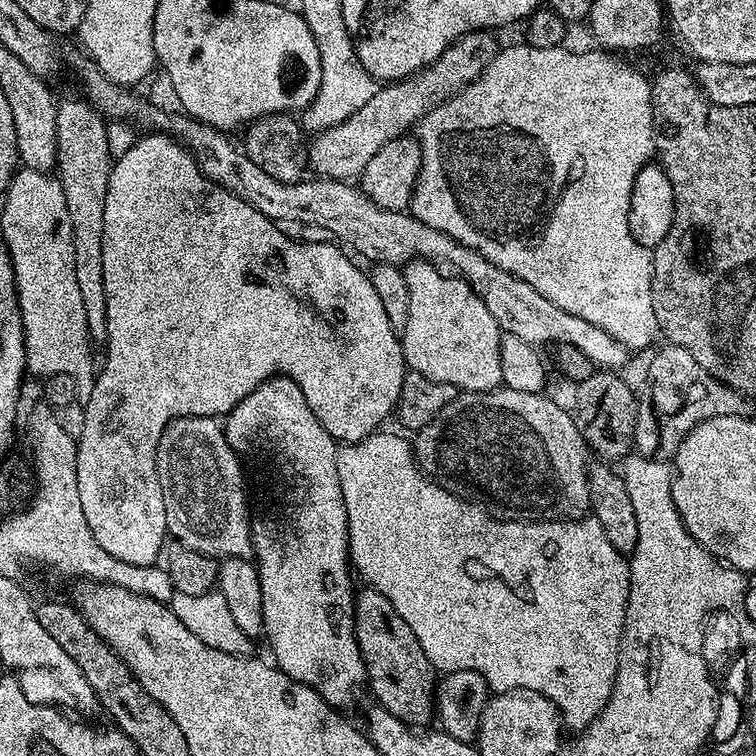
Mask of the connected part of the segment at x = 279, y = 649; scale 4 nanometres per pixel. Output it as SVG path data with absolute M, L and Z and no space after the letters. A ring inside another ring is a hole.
M281 376L264 381L257 391L244 398L225 417L223 429L227 444L237 455L256 454L268 459L272 468L270 478L276 486L272 490L274 497L301 498L300 508L294 509L292 516L253 523L250 528L256 573L262 586L263 635L268 636L272 647L271 659L281 672L299 684L310 686L327 704L344 706L340 704L348 704L355 698L356 687L365 683L366 675L363 654L356 641L356 597L348 554L346 506L338 482L338 468L330 459L330 452L328 456L328 431L314 417L301 388L292 379Z

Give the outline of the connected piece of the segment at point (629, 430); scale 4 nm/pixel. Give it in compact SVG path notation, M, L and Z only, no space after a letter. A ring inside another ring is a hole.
M612 370L593 371L592 376L577 383L574 390L576 397L570 403L570 411L584 443L601 461L615 462L627 457L634 448L632 434L636 429L637 393L632 393L631 386Z

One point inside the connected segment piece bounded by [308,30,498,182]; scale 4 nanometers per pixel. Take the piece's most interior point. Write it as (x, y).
(340, 152)

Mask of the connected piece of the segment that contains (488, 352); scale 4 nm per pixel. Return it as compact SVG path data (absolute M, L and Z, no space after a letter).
M412 260L409 264L403 265L402 271L406 280L406 289L409 290L408 313L406 314L405 328L402 331L405 365L411 371L422 374L426 378L433 380L433 382L446 382L460 392L489 392L491 388L501 387L503 376L502 362L500 361L500 337L502 333L494 314L490 314L490 310L486 310L486 302L482 302L480 295L465 280L460 279L459 276L440 272L429 260Z

